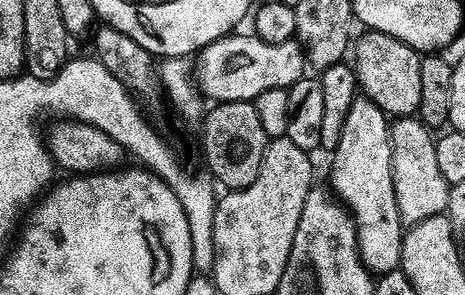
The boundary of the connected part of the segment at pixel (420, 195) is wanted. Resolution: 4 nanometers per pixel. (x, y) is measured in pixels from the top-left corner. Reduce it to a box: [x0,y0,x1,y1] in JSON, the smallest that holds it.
[392,117,449,225]

